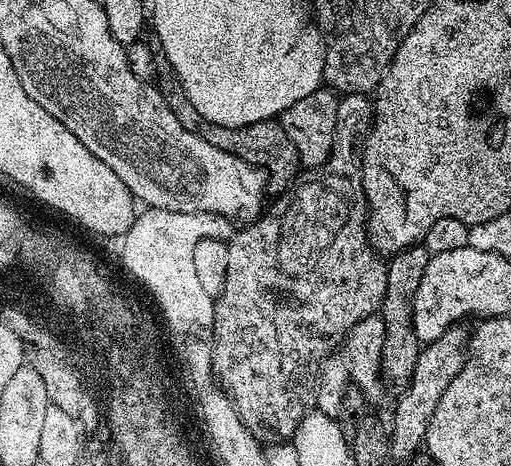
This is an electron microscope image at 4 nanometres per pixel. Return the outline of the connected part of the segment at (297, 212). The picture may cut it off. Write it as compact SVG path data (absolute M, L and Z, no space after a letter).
M346 92L338 99L338 120L335 122L333 148L329 160L323 162L318 168L310 168L300 173L299 179L285 192L276 197L273 205L262 211L259 218L242 230L234 231L228 241L227 254L227 282L223 286L220 296L216 297L213 306L213 326L211 329L211 347L213 350L213 375L218 384L233 400L237 412L243 422L253 431L258 441L289 442L292 441L297 427L303 422L307 413L317 407L317 375L323 358L334 355L345 343L349 331L363 318L378 315L381 303L387 294L387 264L380 252L371 246L369 241L369 205L365 202L363 188L363 174L361 173L361 158L365 151L365 139L373 128L373 100L364 92Z

